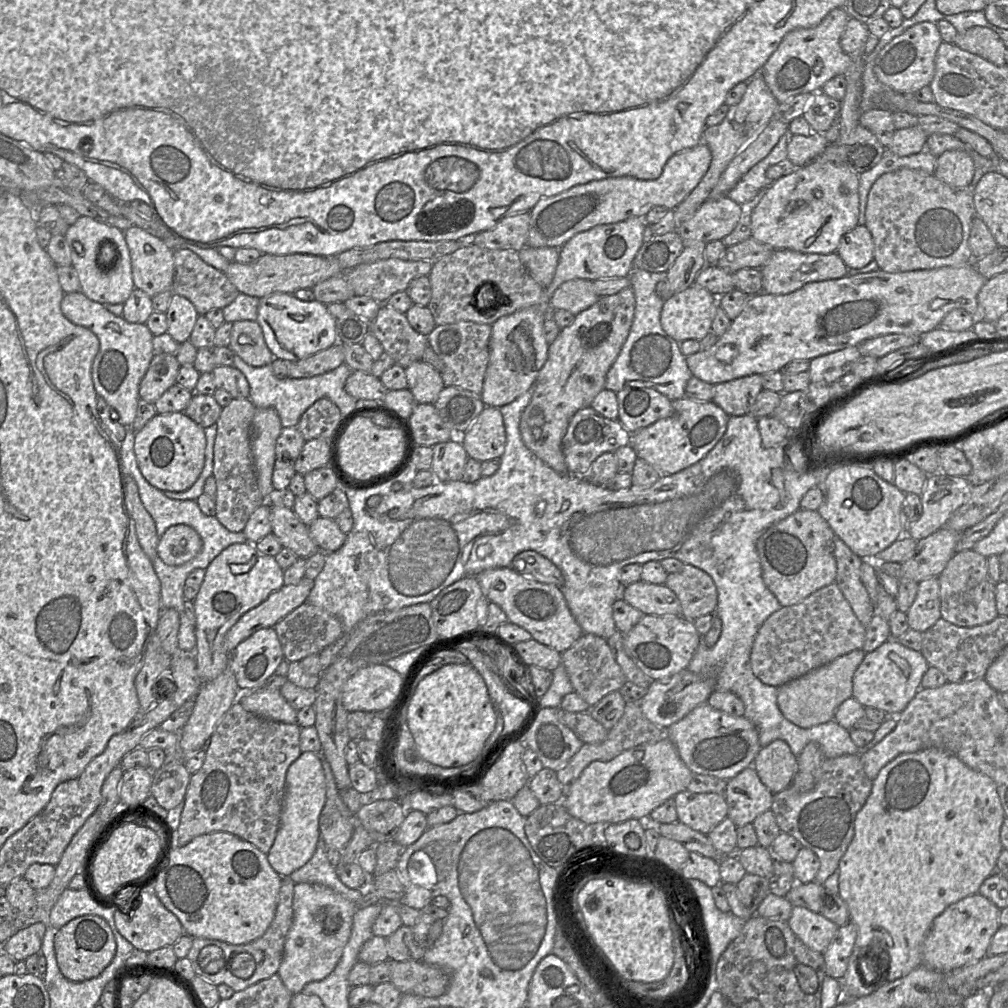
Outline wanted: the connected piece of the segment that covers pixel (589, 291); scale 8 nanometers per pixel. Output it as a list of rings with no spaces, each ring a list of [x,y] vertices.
[[[569,280],[554,291],[550,300],[551,312],[563,309],[577,315],[592,306],[599,298],[593,291],[590,280]]]

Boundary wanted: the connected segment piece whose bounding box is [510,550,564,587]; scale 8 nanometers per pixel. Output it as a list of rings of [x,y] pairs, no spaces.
[[[533,550],[517,554],[510,567],[517,573],[542,583],[554,584],[558,587],[564,583],[561,570],[549,559]]]

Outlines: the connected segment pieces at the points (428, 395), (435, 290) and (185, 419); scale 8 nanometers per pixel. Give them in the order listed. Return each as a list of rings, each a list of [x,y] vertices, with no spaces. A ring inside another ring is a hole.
[[[416,361],[405,368],[408,389],[417,403],[434,404],[445,387],[441,373],[432,365]]]
[[[461,246],[436,260],[428,276],[432,295],[427,307],[437,325],[459,321],[492,325],[500,317],[539,304],[543,295],[543,287],[528,273],[514,250]]]
[[[184,412],[156,414],[135,434],[134,452],[145,479],[161,491],[183,492],[199,478],[205,463],[205,428]]]

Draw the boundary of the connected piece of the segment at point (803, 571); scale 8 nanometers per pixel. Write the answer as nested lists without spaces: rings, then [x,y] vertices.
[[[799,509],[762,532],[756,546],[762,578],[782,607],[800,603],[836,579],[835,533],[818,511]]]

